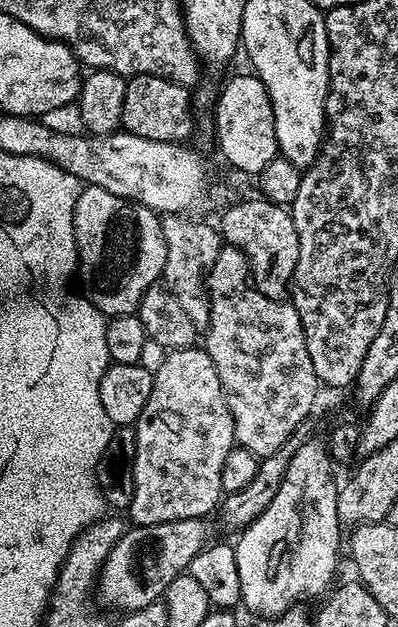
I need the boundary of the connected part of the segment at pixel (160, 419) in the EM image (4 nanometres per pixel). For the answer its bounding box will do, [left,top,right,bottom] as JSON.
[128,346,235,527]

